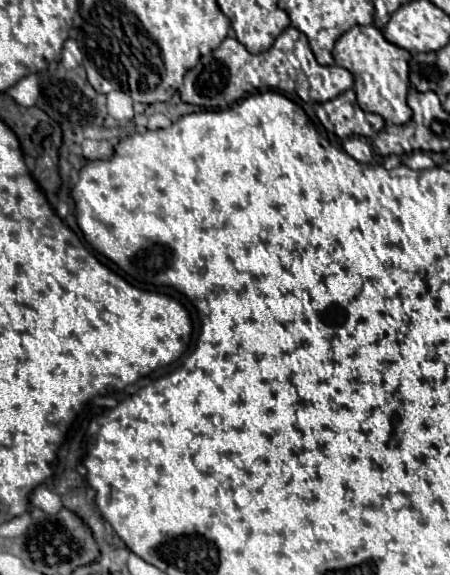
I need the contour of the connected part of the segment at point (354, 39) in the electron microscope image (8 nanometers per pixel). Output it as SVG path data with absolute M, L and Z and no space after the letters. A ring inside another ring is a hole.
M356 25L336 41L332 55L336 65L348 69L354 75L354 91L362 111L378 113L384 117L384 121L394 125L404 125L406 121L410 121L412 109L406 105L410 53L406 49L388 43L382 31L374 25Z

